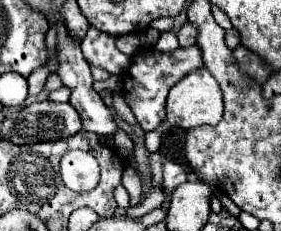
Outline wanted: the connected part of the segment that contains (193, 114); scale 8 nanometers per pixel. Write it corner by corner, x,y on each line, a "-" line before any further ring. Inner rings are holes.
205,67
191,71
171,87
171,91
167,95
167,119
159,125
159,129
145,135
147,151
149,153
159,151
161,133
171,127
189,129
189,127
197,127
197,125
215,125
217,121
221,121
221,117
223,117
223,93
219,89
219,83
215,81
215,77
211,77
211,71
207,71

